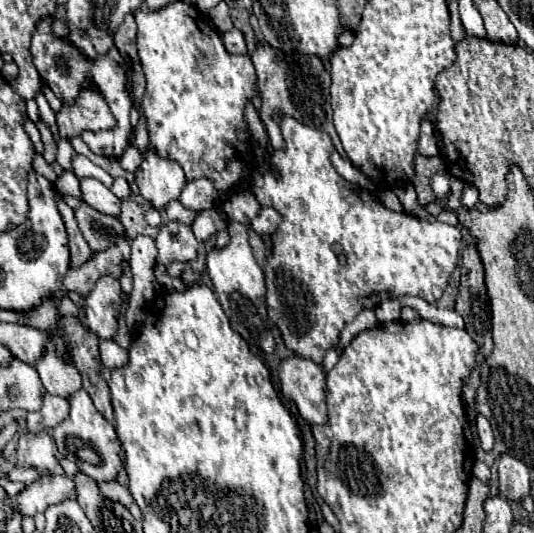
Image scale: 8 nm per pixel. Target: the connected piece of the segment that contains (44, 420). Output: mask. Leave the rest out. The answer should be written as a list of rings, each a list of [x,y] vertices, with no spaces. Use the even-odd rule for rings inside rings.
[[[45,393],[43,407],[39,411],[27,415],[27,429],[29,431],[51,429],[57,423],[61,423],[67,415],[69,415],[69,401],[65,397],[55,397],[55,395]]]

